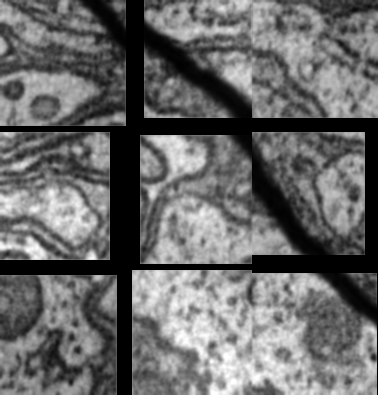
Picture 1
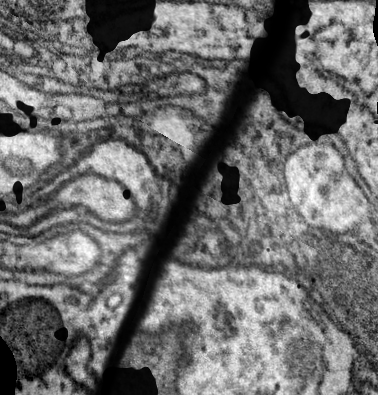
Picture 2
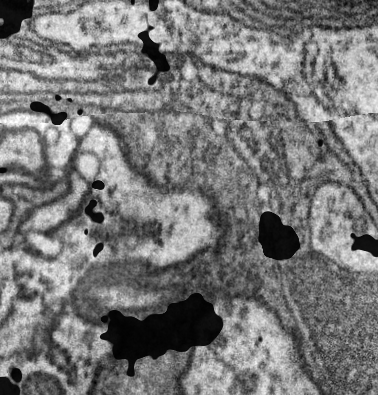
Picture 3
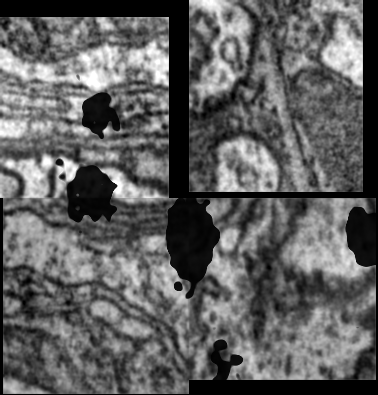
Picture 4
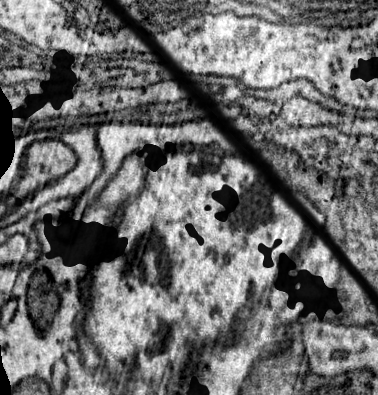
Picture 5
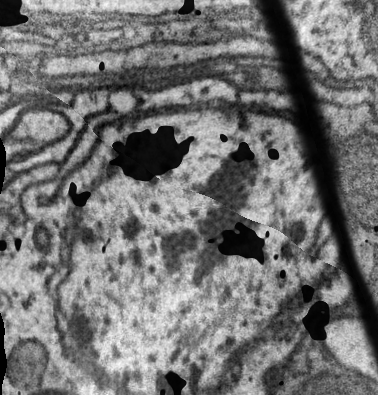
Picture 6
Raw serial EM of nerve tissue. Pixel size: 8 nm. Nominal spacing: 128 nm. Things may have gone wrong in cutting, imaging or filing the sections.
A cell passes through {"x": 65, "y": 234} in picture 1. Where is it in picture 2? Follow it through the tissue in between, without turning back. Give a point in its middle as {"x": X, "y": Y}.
{"x": 73, "y": 253}

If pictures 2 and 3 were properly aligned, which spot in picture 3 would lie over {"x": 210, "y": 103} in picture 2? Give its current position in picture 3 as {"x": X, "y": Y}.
{"x": 152, "y": 97}

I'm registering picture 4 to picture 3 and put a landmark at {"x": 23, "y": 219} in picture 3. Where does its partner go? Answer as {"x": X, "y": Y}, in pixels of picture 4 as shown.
{"x": 228, "y": 238}

